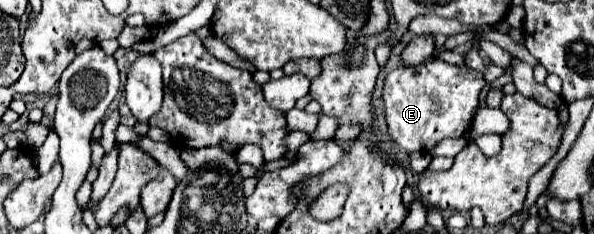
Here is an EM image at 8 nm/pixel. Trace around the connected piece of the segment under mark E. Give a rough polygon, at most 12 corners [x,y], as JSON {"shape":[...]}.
{"shape":[[440,58],[392,70],[390,138],[430,152],[466,136],[482,72]]}

